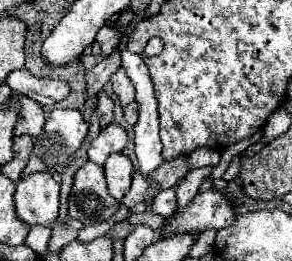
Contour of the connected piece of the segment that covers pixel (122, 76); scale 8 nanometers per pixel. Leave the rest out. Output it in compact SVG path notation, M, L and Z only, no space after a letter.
M122 67L116 69L116 73L110 77L110 83L122 105L134 101L134 85L132 85L130 77L126 77L126 71Z

